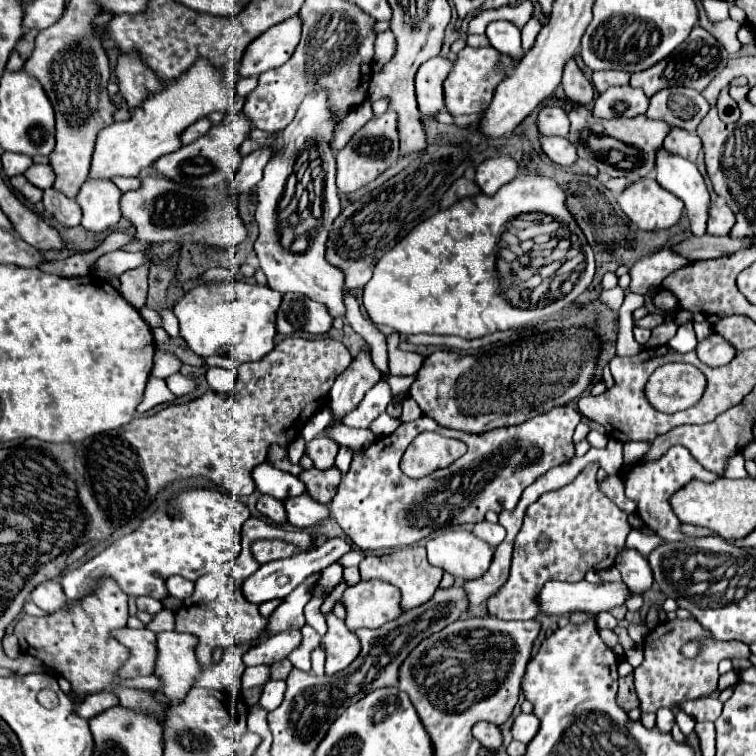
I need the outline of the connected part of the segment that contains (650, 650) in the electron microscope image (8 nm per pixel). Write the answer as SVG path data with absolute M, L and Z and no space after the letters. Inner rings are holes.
M679 618L657 624L647 634L643 650L645 650L645 660L635 672L635 688L641 700L641 706L639 706L641 712L657 712L661 706L671 708L675 702L685 698L709 696L711 692L717 690L719 660L731 658L731 656L741 656L741 658L751 656L747 644L741 644L739 640L709 642L709 632L705 632L705 628L697 624L697 620L679 620ZM689 640L701 640L701 656L695 656L693 660L681 656L681 646L687 644Z

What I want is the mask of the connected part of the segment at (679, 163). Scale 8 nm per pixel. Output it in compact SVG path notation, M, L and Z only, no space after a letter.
M663 146L657 150L655 180L679 196L689 212L690 230L695 236L706 234L709 214L709 192L697 166L677 154L669 154Z

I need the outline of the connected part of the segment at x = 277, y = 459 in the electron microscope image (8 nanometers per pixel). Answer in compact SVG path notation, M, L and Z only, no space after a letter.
M271 448L271 450L269 450L269 460L271 460L271 464L273 464L275 468L283 470L283 472L289 472L289 474L297 476L297 474L301 472L301 468L295 466L295 464L291 464L291 462L289 462L289 456L277 456L277 452L283 452L283 448Z

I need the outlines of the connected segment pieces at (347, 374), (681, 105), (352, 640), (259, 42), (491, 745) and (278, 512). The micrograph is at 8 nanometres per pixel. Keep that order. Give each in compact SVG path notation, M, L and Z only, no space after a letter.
M365 348L353 360L353 364L335 380L331 388L329 408L333 410L333 414L341 418L347 412L351 412L353 408L357 408L357 404L363 400L367 390L375 386L373 382L377 382L379 376L381 376L379 370L371 362L369 348Z
M663 88L651 96L647 116L653 120L665 120L669 126L695 132L697 124L703 120L709 108L709 102L697 90Z
M335 614L326 616L326 623L329 630L323 636L323 646L327 652L325 674L335 674L337 670L347 668L359 656L361 648L357 636Z
M291 16L277 26L265 30L259 38L255 38L239 64L239 72L243 78L259 76L271 68L285 64L295 52L301 38L301 16Z
M477 722L477 724L473 726L473 736L475 736L491 754L495 754L495 752L501 748L501 744L503 744L503 734L501 734L501 730L499 730L497 724Z
M261 496L257 500L257 510L267 516L269 520L273 520L275 524L285 524L287 522L287 514L285 514L285 508L283 508L283 502L273 498L273 496Z

